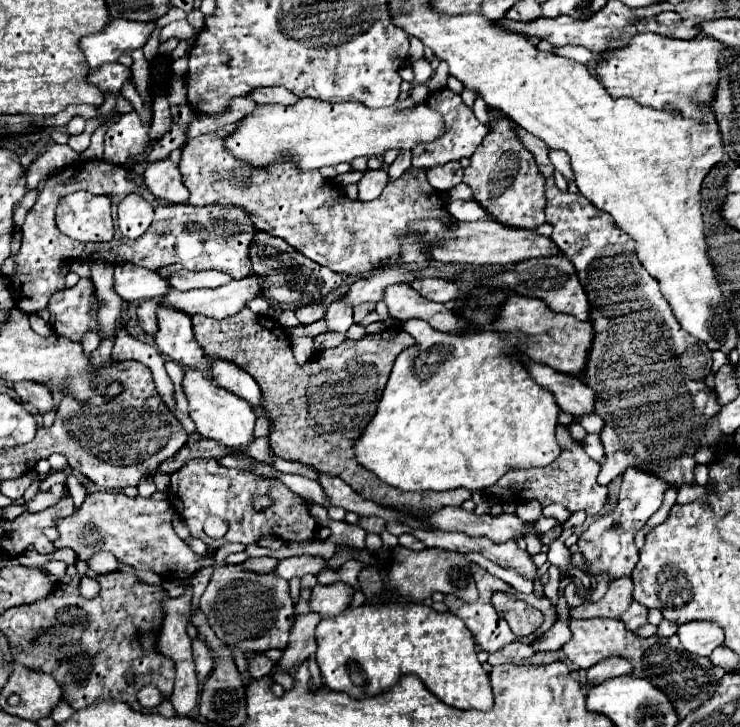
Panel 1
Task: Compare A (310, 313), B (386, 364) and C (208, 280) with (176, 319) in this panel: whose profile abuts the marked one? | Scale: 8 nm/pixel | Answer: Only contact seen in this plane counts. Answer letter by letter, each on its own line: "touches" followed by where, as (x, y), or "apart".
A: apart
B: touches (196, 338)
C: apart

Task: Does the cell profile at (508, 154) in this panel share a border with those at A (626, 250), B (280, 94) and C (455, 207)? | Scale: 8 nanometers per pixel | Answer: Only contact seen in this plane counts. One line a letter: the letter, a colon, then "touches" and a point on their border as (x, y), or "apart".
A: touches (545, 200)
B: apart
C: touches (483, 206)

